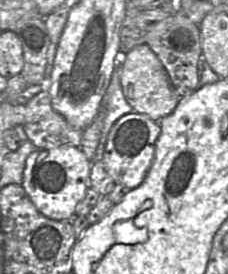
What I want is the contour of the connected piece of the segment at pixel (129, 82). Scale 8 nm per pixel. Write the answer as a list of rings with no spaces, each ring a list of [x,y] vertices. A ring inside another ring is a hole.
[[[142,44],[133,48],[122,56],[119,65],[122,91],[134,112],[158,121],[175,110],[180,97],[175,92],[162,63],[148,45]]]

